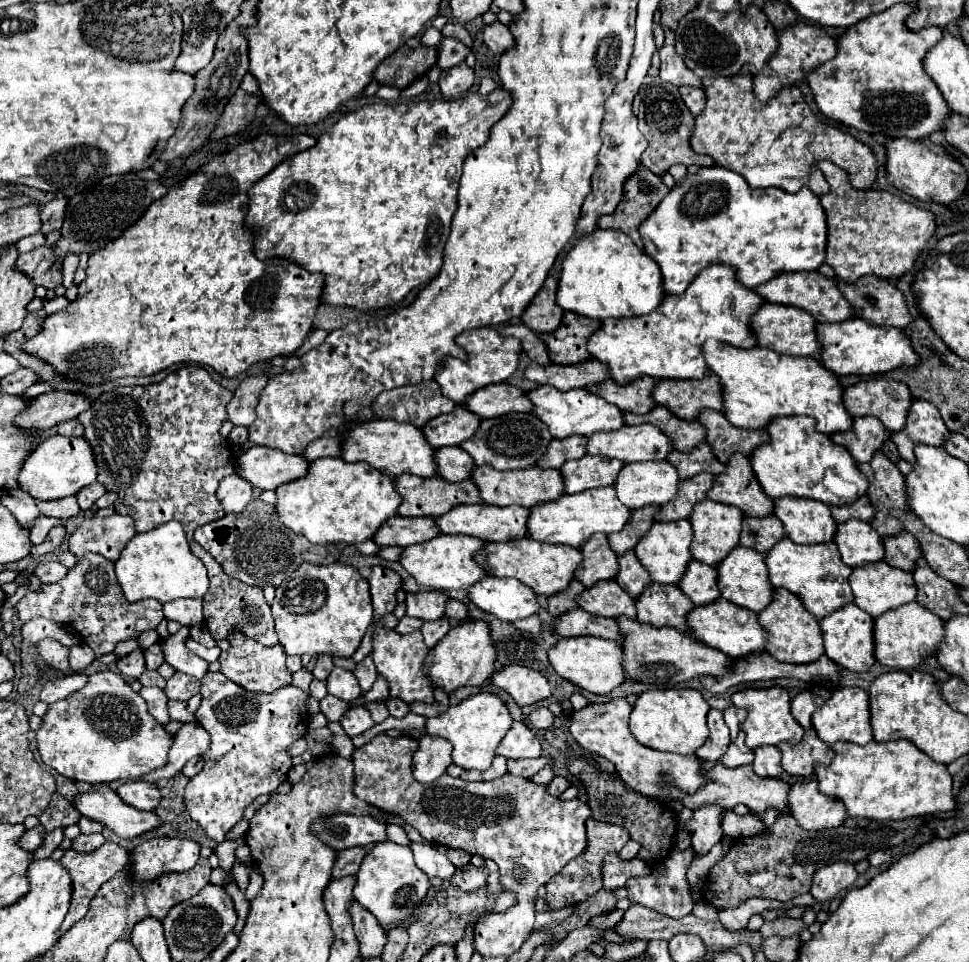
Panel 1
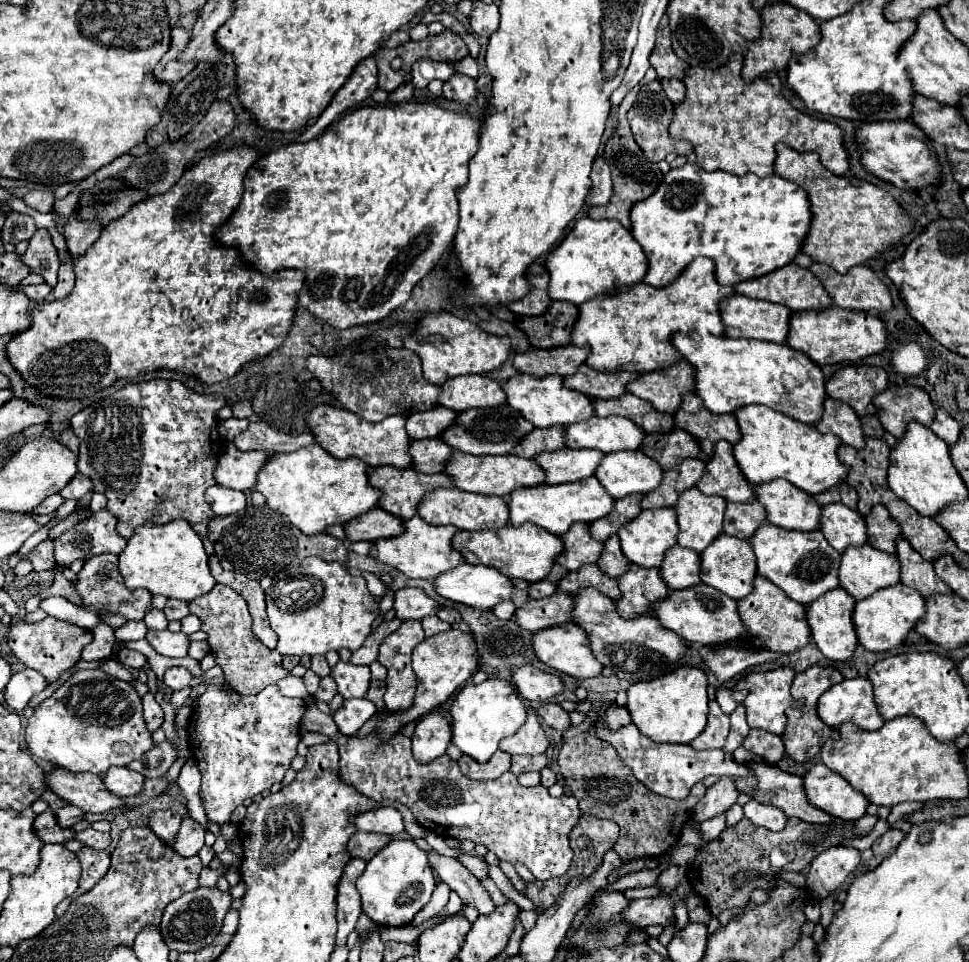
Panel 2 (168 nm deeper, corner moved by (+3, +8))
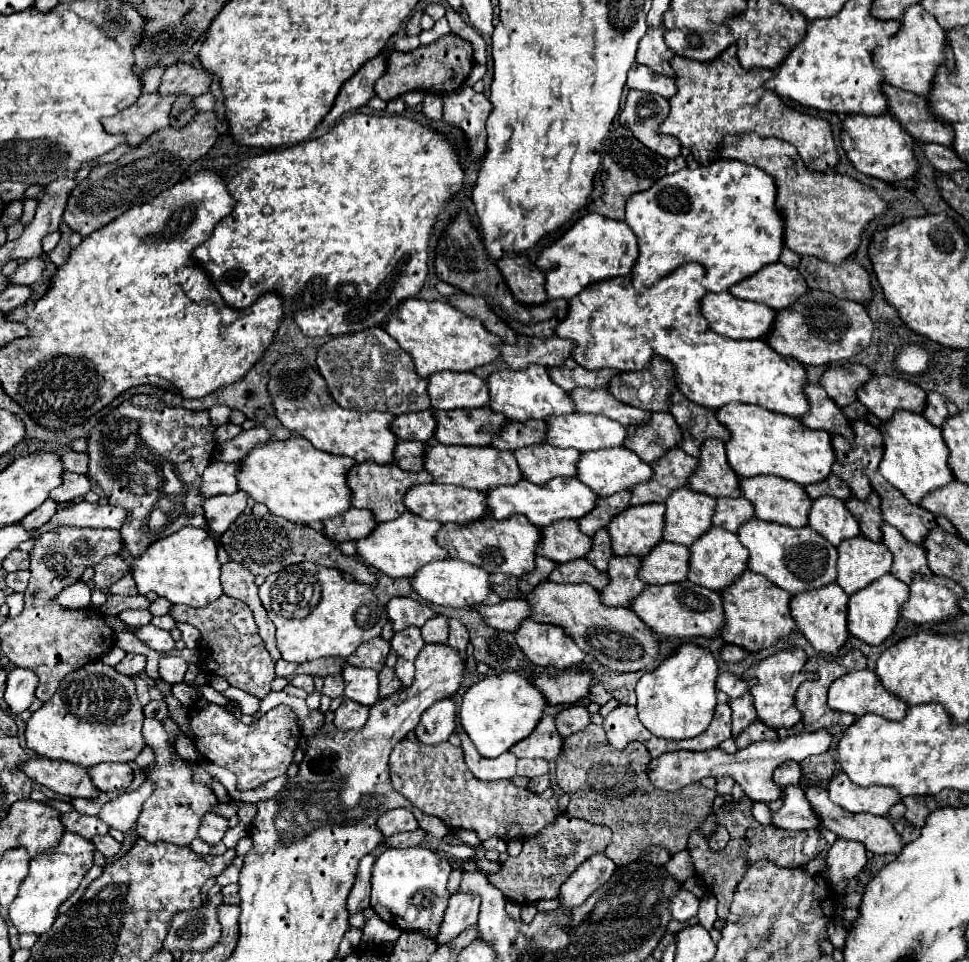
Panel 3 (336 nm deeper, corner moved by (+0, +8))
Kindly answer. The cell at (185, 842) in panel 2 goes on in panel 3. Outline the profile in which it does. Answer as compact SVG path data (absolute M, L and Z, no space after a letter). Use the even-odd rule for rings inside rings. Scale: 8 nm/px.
M208 813L208 815L204 815L204 817L200 819L198 837L200 837L202 841L214 845L214 843L220 843L220 841L222 841L226 829L228 829L228 821L226 821L226 819Z

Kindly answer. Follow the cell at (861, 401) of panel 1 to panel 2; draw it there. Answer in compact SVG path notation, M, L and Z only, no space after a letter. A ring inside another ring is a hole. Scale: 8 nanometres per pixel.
M847 365L841 367L827 383L829 397L847 403L857 415L875 413L873 397L887 387L887 373L881 367L871 365Z

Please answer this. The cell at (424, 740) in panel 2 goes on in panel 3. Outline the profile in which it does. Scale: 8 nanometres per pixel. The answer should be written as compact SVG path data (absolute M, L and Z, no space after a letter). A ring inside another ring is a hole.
M452 699L434 703L416 727L416 739L422 745L438 745L448 741L456 729L456 705Z

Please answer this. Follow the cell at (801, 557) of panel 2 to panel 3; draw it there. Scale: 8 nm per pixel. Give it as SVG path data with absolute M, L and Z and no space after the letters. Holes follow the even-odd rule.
M750 519L738 531L740 543L750 551L748 569L764 575L768 581L788 591L790 595L820 589L836 581L836 559L838 551L822 535L810 527L786 527L760 519Z

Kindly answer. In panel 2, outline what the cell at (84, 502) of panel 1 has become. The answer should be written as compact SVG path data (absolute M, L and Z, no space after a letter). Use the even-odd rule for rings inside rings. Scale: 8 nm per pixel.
M77 473L61 491L59 495L63 495L65 499L81 499L85 493L89 493L93 489L93 483L89 481L89 477Z

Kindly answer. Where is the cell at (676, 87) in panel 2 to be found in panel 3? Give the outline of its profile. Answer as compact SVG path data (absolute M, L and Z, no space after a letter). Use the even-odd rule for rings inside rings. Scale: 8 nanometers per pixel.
M640 63L632 65L632 69L628 73L626 87L658 93L666 99L672 99L672 93L676 93L676 81L672 77L652 73L652 69L648 69L646 65L640 65Z

